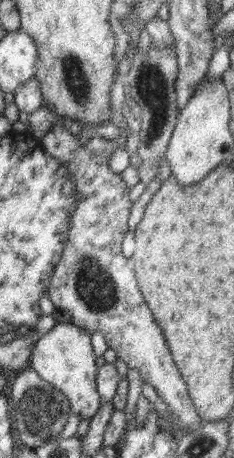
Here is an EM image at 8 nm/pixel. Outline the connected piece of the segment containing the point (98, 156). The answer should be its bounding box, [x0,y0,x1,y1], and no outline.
[39,122,203,431]

